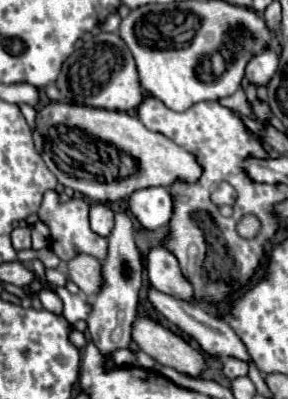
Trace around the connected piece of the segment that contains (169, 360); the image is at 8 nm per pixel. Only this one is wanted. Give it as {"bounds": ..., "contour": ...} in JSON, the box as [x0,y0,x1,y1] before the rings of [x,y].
{"bounds":[132,317,206,377],"contour":[[[138,317],[134,323],[132,339],[142,351],[146,351],[154,361],[176,369],[178,373],[200,377],[206,369],[202,351],[194,349],[182,337],[174,335],[166,327],[158,325],[150,317]]]}

